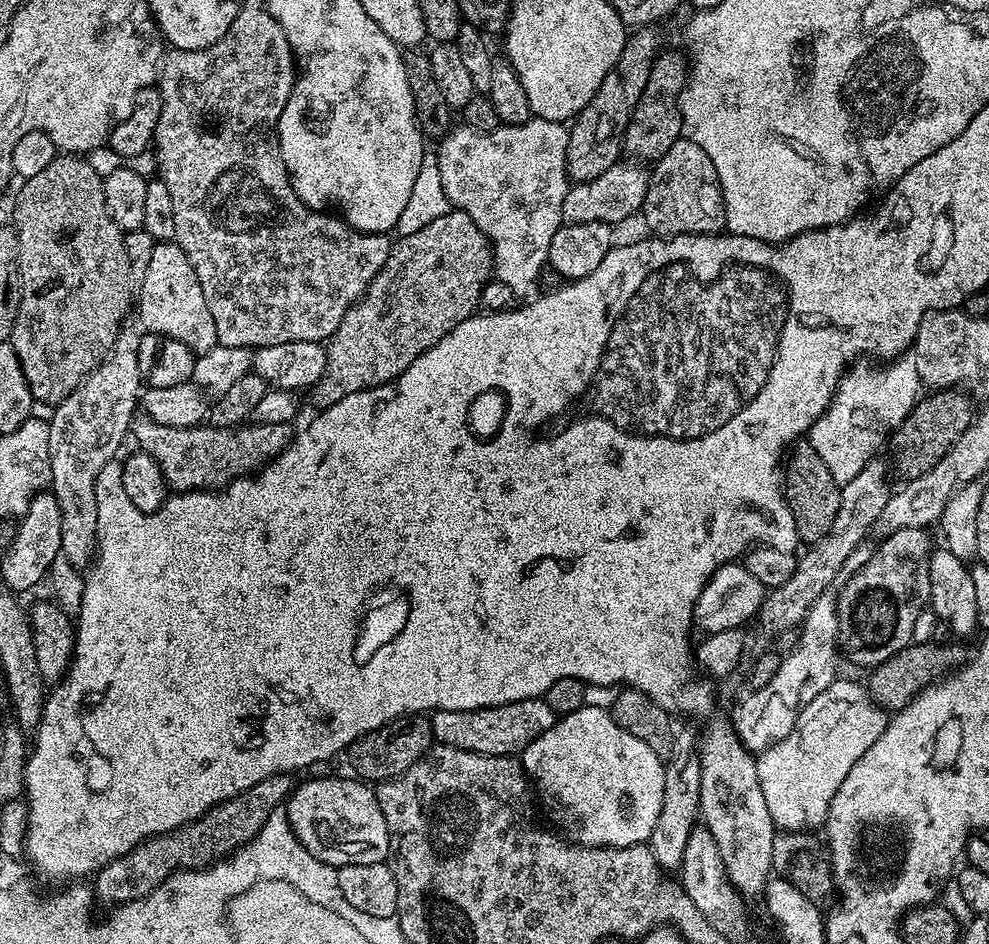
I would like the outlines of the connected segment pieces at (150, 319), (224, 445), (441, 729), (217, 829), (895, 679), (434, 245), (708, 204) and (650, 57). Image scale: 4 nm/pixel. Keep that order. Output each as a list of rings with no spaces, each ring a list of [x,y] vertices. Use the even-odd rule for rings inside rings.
[[[156,242],[151,246],[144,277],[138,280],[139,327],[145,333],[174,338],[194,354],[210,350],[217,343],[214,318],[210,315],[210,306],[206,306],[202,282],[198,282],[198,274],[194,274],[194,266],[190,266],[190,258],[186,258],[175,242]]]
[[[137,415],[130,429],[139,451],[153,456],[173,493],[219,490],[232,480],[255,473],[269,460],[275,460],[294,439],[292,424],[245,423],[238,428],[175,428],[162,426],[148,416]]]
[[[542,698],[510,702],[493,708],[478,710],[442,710],[437,708],[430,716],[432,739],[436,744],[449,744],[483,756],[516,756],[523,753],[534,738],[546,734],[557,722],[557,714]]]
[[[288,774],[266,778],[258,782],[258,786],[254,786],[249,792],[241,792],[235,800],[216,804],[205,816],[199,816],[184,828],[144,841],[125,856],[121,856],[119,860],[110,862],[95,873],[95,899],[105,900],[108,906],[131,904],[136,899],[150,895],[167,876],[171,876],[174,872],[199,870],[223,861],[237,848],[242,848],[251,842],[269,814],[287,801],[294,788],[292,780],[293,777]]]
[[[913,642],[889,660],[883,660],[878,667],[867,673],[866,687],[873,700],[890,712],[906,707],[924,688],[945,679],[965,663],[966,655],[956,644],[919,644]]]
[[[450,210],[442,214],[442,218],[434,218],[430,226],[422,226],[422,230],[409,236],[400,236],[382,270],[378,270],[363,296],[348,307],[342,322],[338,322],[338,330],[334,330],[332,339],[327,341],[326,370],[310,389],[312,400],[317,404],[315,407],[323,410],[346,398],[346,394],[397,380],[423,352],[446,338],[456,324],[466,322],[474,315],[481,307],[482,290],[493,276],[492,246],[486,234],[474,226],[474,218],[470,218],[470,214]]]
[[[679,139],[662,154],[660,160],[655,161],[654,170],[651,169],[648,177],[648,189],[646,190],[642,217],[644,224],[649,228],[649,233],[660,238],[669,236],[711,236],[725,231],[724,223],[724,195],[718,182],[718,170],[714,170],[714,162],[706,155],[702,146],[694,146],[694,142]]]
[[[652,26],[637,28],[625,39],[618,62],[614,62],[606,78],[602,78],[602,86],[598,86],[594,98],[590,98],[590,102],[571,121],[566,146],[566,170],[573,185],[590,182],[621,163],[624,135],[632,111],[638,106],[650,82],[650,70],[662,51],[660,36],[656,30]]]

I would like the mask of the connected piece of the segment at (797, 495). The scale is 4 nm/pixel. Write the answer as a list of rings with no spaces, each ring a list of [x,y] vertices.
[[[801,438],[791,445],[790,455],[782,468],[782,483],[801,541],[808,546],[817,544],[834,523],[834,514],[838,514],[841,485],[836,484],[831,472],[826,470],[826,462],[818,458],[811,439]]]

